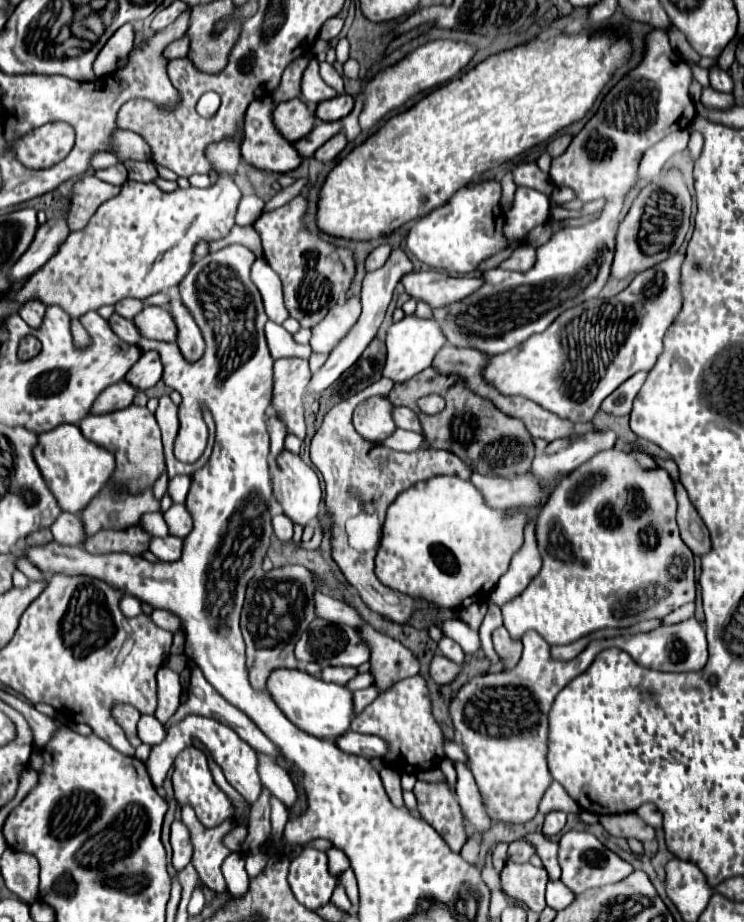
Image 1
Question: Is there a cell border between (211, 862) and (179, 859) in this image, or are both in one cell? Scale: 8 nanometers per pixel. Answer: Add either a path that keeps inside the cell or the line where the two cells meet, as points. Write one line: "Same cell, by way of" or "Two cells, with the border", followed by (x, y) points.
Two cells, with the border (182, 820), (190, 829), (193, 846), (191, 863)

